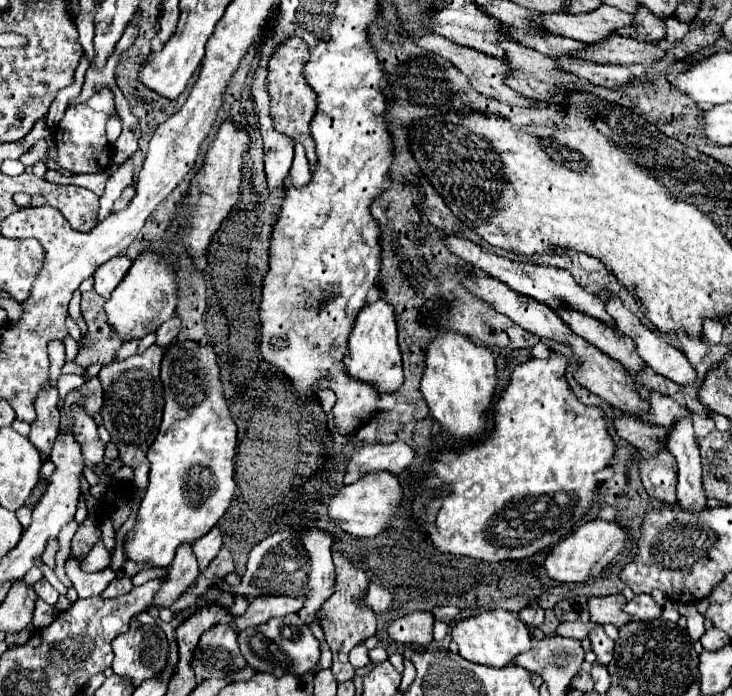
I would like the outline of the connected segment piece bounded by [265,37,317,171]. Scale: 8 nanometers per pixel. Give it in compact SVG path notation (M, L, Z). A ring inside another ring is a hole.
M287 37L281 45L275 47L273 57L269 59L267 65L267 93L271 99L271 119L273 125L279 133L289 135L291 139L295 139L297 143L303 143L307 159L309 159L309 167L311 171L315 171L317 167L317 153L315 153L315 141L311 137L311 121L317 113L317 93L307 85L305 77L303 77L303 67L309 61L309 47L303 39L299 37Z

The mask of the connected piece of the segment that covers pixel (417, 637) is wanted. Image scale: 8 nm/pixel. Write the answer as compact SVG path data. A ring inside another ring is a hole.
M409 613L389 625L389 637L399 643L429 645L433 641L433 613Z

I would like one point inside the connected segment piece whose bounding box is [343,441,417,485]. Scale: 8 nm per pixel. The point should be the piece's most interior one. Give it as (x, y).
(396, 457)

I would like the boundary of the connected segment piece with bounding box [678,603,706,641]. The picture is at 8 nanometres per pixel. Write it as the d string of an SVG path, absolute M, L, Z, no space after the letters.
M680 603L678 611L681 616L686 616L686 629L692 641L698 641L706 630L704 625L704 616L697 611L694 603Z

